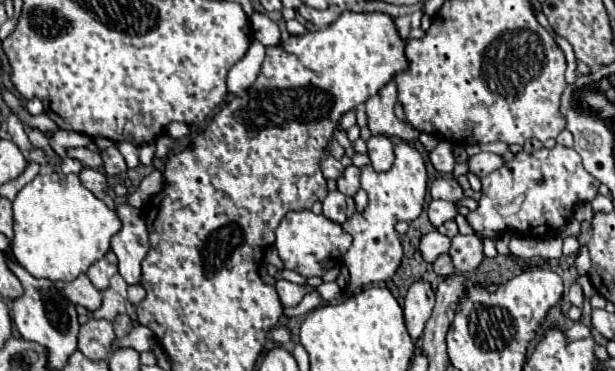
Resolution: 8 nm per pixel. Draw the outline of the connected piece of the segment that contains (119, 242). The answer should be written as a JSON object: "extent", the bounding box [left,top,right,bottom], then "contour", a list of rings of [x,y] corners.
{"extent":[111,205,149,285],"contour":[[[121,205],[117,207],[117,213],[121,217],[121,231],[111,239],[111,251],[117,255],[119,259],[119,275],[125,279],[127,285],[141,285],[141,263],[147,257],[149,251],[149,233],[147,233],[147,225],[141,217],[141,211],[131,207],[131,205]]]}

